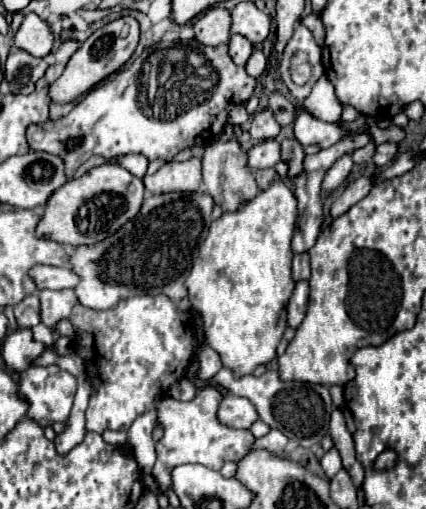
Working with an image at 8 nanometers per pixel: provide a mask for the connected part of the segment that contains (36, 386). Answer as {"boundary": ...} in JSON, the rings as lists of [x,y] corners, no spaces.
{"boundary":[[[31,364],[25,372],[21,372],[21,378],[19,378],[19,396],[29,404],[27,418],[35,420],[43,428],[55,424],[55,422],[67,422],[75,392],[77,392],[75,376],[65,372],[57,364],[51,364],[51,366]]]}

